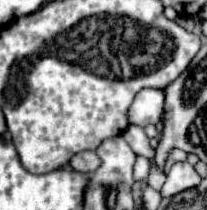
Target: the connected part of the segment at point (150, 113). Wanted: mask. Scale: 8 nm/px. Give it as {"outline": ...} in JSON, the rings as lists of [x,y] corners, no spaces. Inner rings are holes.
{"outline":[[[143,88],[135,96],[135,102],[129,110],[129,124],[147,126],[157,124],[163,114],[163,102],[165,102],[165,88]]]}

